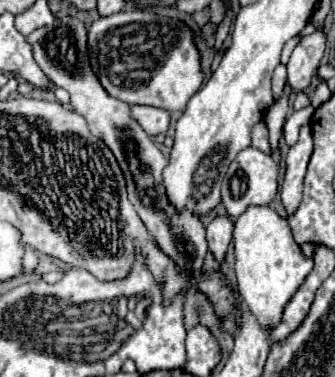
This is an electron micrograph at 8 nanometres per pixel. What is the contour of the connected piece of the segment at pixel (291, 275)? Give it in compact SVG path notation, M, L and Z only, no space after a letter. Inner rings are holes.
M248 206L248 210L234 220L234 254L238 292L244 304L262 328L278 324L286 302L314 268L314 260L306 258L294 242L288 220L268 206Z

